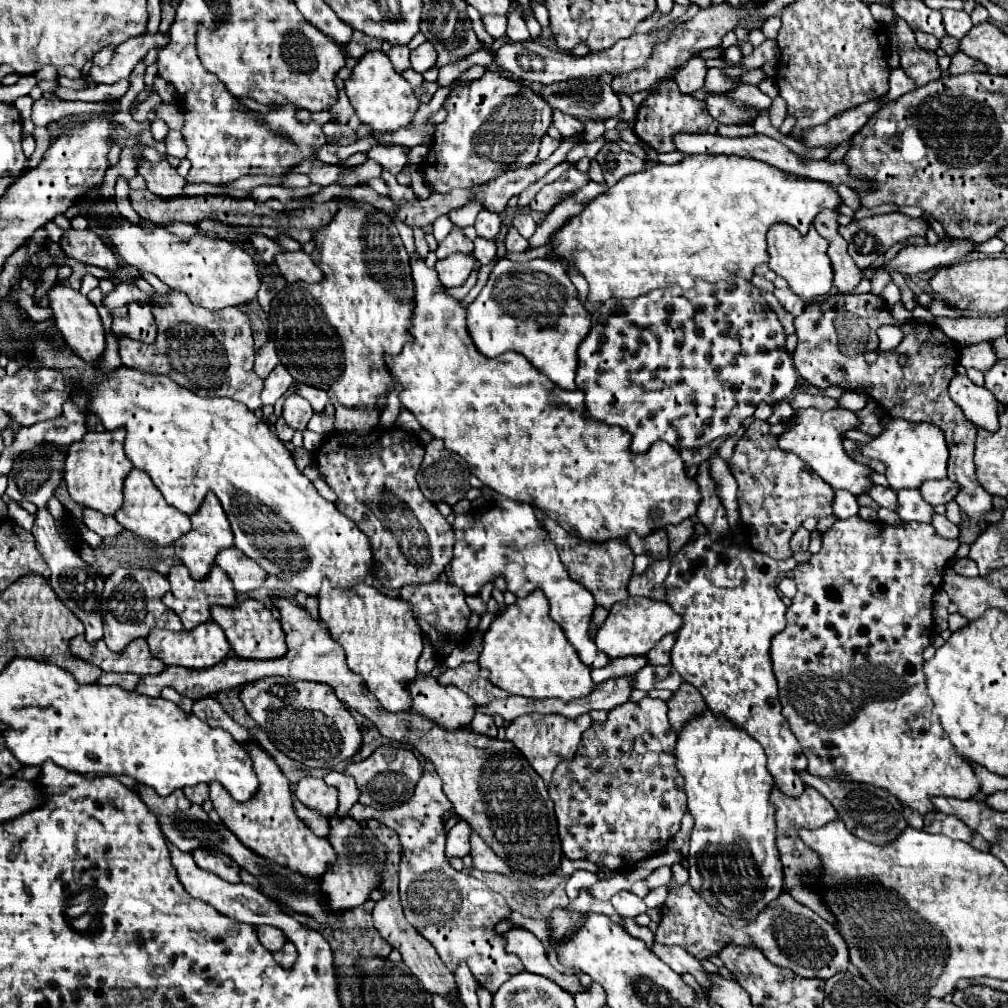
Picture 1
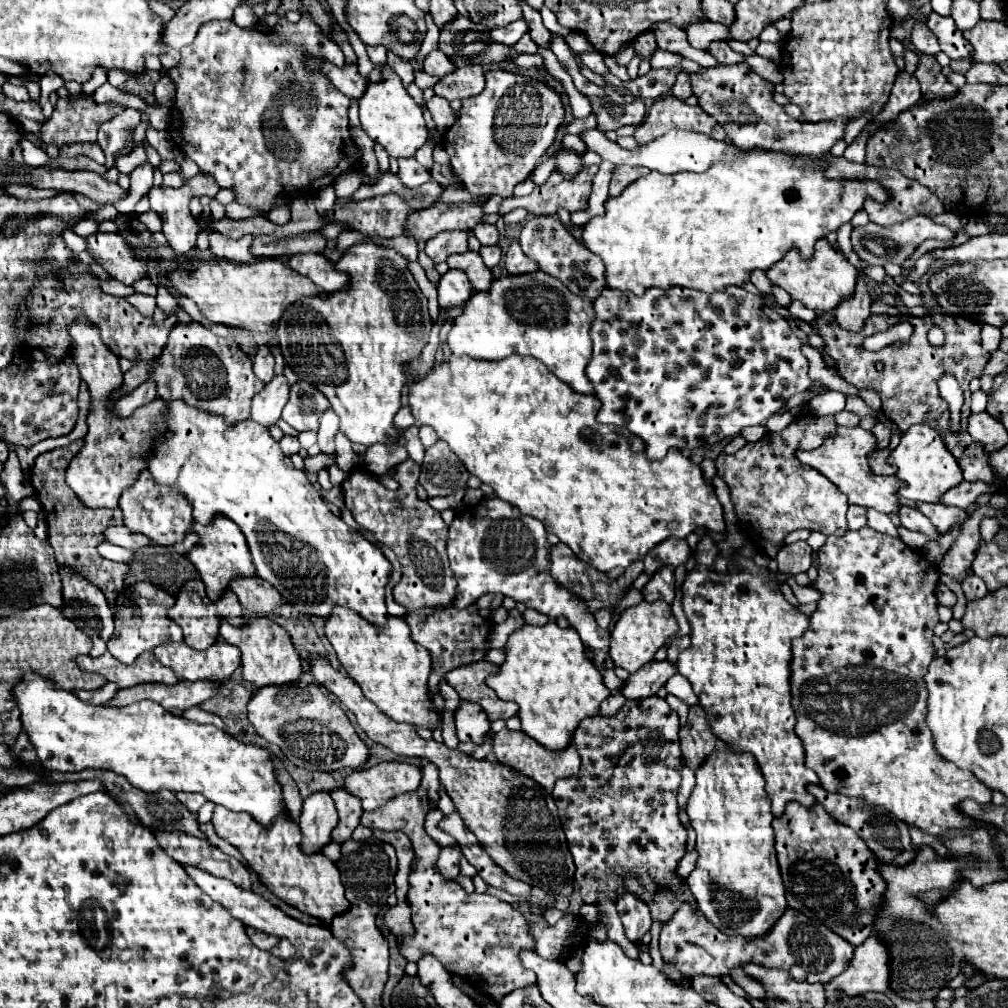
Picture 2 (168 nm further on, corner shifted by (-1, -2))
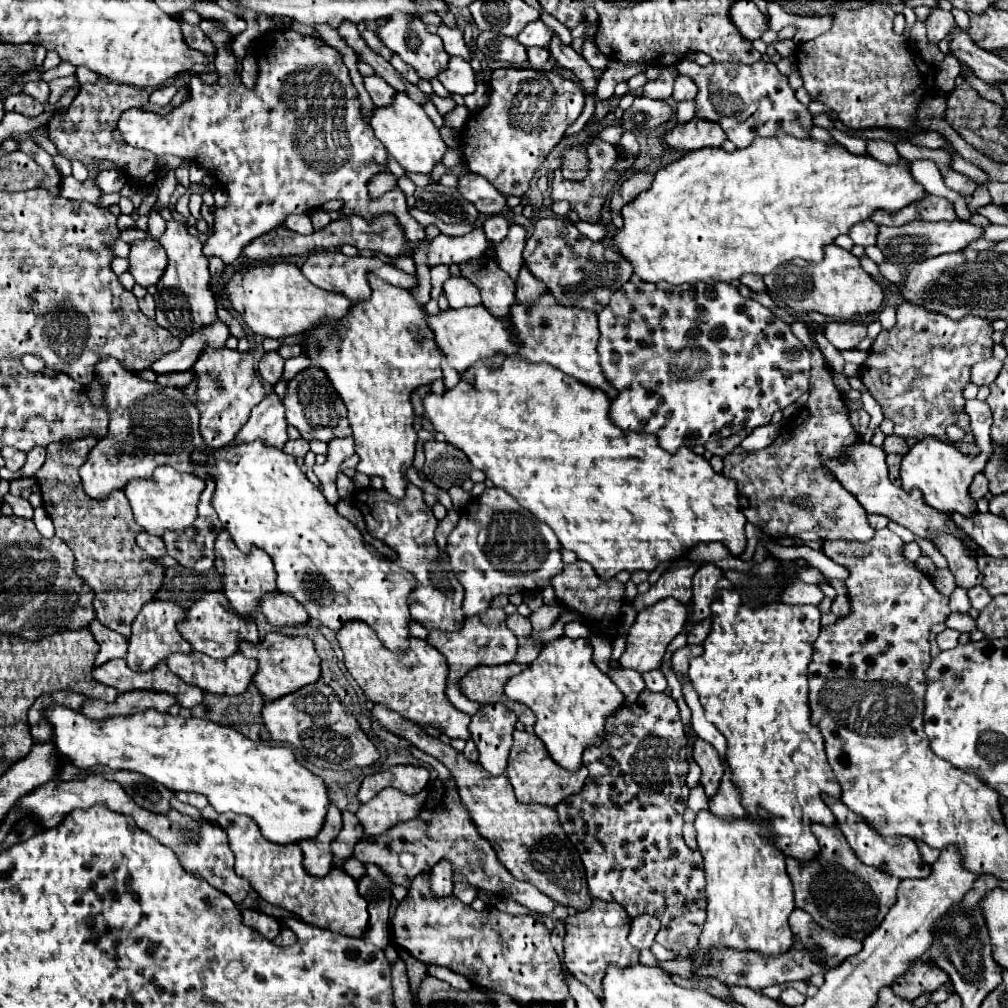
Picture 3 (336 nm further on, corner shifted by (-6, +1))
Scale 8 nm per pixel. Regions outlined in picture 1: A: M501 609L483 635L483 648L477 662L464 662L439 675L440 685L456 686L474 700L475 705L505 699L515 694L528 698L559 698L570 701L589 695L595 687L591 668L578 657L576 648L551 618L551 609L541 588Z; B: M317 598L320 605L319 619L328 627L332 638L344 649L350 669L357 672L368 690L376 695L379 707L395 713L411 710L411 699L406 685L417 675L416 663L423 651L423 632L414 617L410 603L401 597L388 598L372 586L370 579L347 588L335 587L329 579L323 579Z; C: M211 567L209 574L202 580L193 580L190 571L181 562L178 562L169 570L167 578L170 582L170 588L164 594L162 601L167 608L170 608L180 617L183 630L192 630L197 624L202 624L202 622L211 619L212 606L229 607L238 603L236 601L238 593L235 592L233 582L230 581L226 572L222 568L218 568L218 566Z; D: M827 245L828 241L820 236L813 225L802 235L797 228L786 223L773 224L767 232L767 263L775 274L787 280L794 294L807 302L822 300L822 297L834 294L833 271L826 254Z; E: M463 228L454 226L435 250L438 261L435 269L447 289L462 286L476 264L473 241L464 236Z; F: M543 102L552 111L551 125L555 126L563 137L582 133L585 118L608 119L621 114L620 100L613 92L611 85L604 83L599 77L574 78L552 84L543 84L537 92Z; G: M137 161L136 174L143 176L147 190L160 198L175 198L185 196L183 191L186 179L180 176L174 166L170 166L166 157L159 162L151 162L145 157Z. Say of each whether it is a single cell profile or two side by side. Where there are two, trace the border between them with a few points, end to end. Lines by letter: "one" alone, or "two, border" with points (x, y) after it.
A: two, border (477, 662), (488, 672), (488, 678), (508, 694)
B: one
C: one
D: one
E: two, border (472, 253), (456, 251), (438, 259)
F: two, border (553, 110), (568, 113), (582, 121)
G: one

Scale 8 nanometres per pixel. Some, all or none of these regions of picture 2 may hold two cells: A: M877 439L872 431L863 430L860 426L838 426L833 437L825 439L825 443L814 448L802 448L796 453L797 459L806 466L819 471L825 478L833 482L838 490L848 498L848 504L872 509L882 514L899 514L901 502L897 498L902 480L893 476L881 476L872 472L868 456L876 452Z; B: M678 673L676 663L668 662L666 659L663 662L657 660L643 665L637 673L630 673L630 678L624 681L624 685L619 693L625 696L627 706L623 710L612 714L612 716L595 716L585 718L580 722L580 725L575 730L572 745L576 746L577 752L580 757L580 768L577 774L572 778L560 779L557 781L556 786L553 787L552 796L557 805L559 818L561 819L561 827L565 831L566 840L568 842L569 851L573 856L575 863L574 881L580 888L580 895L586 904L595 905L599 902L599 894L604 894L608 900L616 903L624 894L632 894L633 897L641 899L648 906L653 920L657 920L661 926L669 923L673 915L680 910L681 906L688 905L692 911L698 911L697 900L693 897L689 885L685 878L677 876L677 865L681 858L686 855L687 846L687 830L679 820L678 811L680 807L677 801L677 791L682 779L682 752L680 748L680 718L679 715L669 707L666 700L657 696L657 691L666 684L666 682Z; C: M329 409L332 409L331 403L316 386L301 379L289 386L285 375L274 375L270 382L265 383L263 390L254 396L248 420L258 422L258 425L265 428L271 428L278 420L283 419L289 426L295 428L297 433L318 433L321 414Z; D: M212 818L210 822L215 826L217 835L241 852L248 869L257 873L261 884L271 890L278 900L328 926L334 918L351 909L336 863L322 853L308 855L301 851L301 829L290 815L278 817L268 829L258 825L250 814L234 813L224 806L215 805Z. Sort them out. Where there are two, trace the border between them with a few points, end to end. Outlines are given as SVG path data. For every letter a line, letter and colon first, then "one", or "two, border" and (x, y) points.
A: one
B: two, border (656, 695), (651, 694), (627, 702)
C: two, border (289, 386), (287, 401), (282, 408), (280, 418)
D: one

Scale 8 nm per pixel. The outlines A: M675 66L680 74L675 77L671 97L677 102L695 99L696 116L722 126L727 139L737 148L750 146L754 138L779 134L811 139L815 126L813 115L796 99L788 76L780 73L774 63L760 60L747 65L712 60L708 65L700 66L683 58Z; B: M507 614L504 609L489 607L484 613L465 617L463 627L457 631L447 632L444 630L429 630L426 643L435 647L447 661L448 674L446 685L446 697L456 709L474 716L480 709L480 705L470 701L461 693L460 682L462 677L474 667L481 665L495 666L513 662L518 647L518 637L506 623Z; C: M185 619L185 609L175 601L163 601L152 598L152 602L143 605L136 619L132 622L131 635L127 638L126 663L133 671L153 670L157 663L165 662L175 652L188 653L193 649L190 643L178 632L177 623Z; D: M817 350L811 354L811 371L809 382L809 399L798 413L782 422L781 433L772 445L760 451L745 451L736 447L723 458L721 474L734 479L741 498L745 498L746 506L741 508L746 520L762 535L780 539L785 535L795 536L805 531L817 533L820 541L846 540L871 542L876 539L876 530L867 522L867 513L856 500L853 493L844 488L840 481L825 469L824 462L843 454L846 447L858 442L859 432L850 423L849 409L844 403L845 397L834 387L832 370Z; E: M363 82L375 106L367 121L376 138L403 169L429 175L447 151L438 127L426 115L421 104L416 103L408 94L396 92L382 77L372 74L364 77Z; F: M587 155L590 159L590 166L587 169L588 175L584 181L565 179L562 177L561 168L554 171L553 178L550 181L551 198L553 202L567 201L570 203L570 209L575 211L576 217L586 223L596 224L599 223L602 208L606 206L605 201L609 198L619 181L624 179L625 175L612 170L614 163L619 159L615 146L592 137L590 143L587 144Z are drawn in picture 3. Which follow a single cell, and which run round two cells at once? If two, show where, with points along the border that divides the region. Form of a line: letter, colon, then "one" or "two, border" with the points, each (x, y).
A: two, border (679, 75), (685, 74), (693, 81), (697, 88), (695, 98)
B: one
C: one
D: one
E: two, border (397, 92), (390, 102), (375, 107)
F: one

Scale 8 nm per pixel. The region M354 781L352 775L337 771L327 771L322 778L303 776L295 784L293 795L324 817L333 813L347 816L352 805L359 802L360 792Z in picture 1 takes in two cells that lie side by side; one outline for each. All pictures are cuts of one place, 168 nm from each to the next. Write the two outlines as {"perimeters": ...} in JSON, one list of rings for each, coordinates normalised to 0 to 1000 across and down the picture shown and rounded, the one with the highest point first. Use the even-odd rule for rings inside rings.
{"perimeters":[[[[324,765],[319,773],[323,775],[326,780],[334,782],[336,795],[334,808],[336,808],[336,810],[346,809],[349,799],[356,796],[357,788],[349,769],[342,768],[342,766]]],[[[301,770],[293,778],[291,789],[300,798],[314,804],[321,811],[334,807],[334,782],[326,780],[318,771]]]]}

